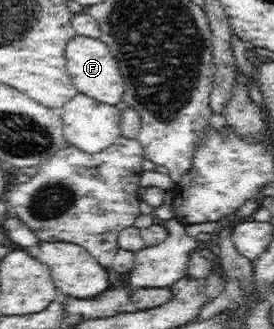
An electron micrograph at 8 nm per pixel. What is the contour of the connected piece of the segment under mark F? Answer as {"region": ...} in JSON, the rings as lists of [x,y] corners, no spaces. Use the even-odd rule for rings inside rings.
{"region":[[[75,35],[66,44],[64,57],[66,69],[79,93],[86,94],[107,105],[117,105],[122,101],[125,90],[124,78],[113,53],[101,42],[100,38]]]}

